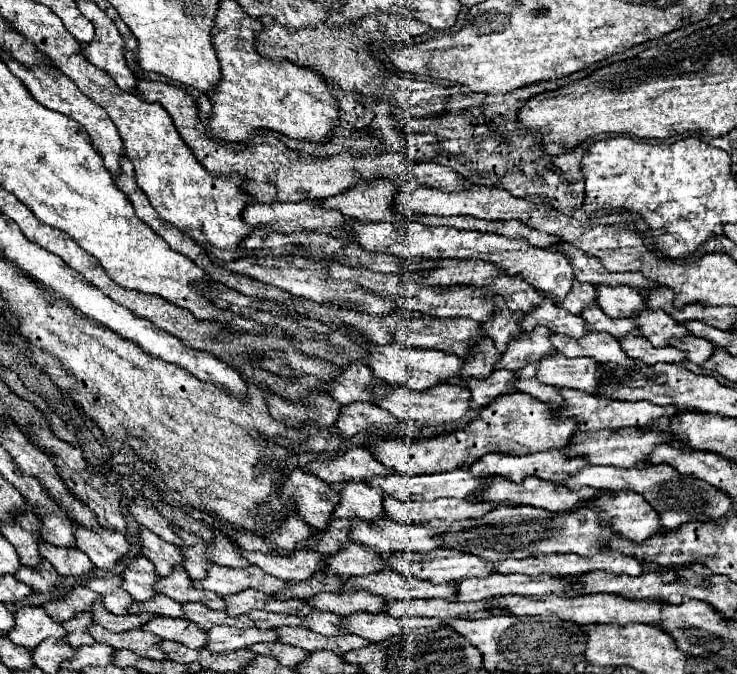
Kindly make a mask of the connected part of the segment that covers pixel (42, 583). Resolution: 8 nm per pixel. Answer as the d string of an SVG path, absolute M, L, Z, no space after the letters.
M42 559L36 569L30 569L26 565L20 565L16 577L18 577L18 581L26 583L34 591L50 591L56 585L56 581L58 581L56 569L52 565L48 565L46 559Z

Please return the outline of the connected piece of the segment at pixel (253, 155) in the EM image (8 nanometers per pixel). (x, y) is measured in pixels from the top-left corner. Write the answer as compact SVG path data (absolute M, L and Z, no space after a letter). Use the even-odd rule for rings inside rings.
M138 81L136 93L148 101L148 103L160 103L168 115L172 117L180 137L184 139L184 143L192 149L192 153L198 157L198 161L204 165L204 169L210 175L216 177L230 177L232 173L238 173L244 181L242 187L244 191L258 203L270 205L276 201L284 201L284 203L298 203L298 201L310 201L310 199L326 199L338 193L348 191L352 185L356 185L356 181L372 181L378 177L384 179L416 179L422 185L430 185L434 189L462 189L462 187L470 187L470 181L458 177L452 169L442 167L438 163L418 163L418 165L410 165L404 161L402 155L398 153L388 153L388 155L370 155L370 157L354 157L354 155L336 155L336 157L328 157L328 159L314 159L308 157L304 159L298 151L290 151L288 147L282 145L280 139L276 139L274 135L260 135L256 137L256 141L252 145L234 145L234 143L222 143L216 141L208 135L208 131L204 129L204 125L200 123L198 115L196 115L196 101L190 93L186 93L184 89L178 89L174 85L168 83L156 83L156 81ZM268 183L272 185L274 193L266 193Z

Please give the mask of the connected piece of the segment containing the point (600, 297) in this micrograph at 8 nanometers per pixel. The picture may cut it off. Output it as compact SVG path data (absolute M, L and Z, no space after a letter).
M596 285L596 305L610 317L634 317L636 311L646 309L644 295L626 285Z

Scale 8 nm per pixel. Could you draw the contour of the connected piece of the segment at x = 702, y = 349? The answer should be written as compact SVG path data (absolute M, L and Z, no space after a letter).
M694 335L672 339L672 347L684 351L686 353L686 359L692 361L692 363L696 363L696 365L702 365L712 355L712 349L714 349L714 345L710 341L698 339Z

